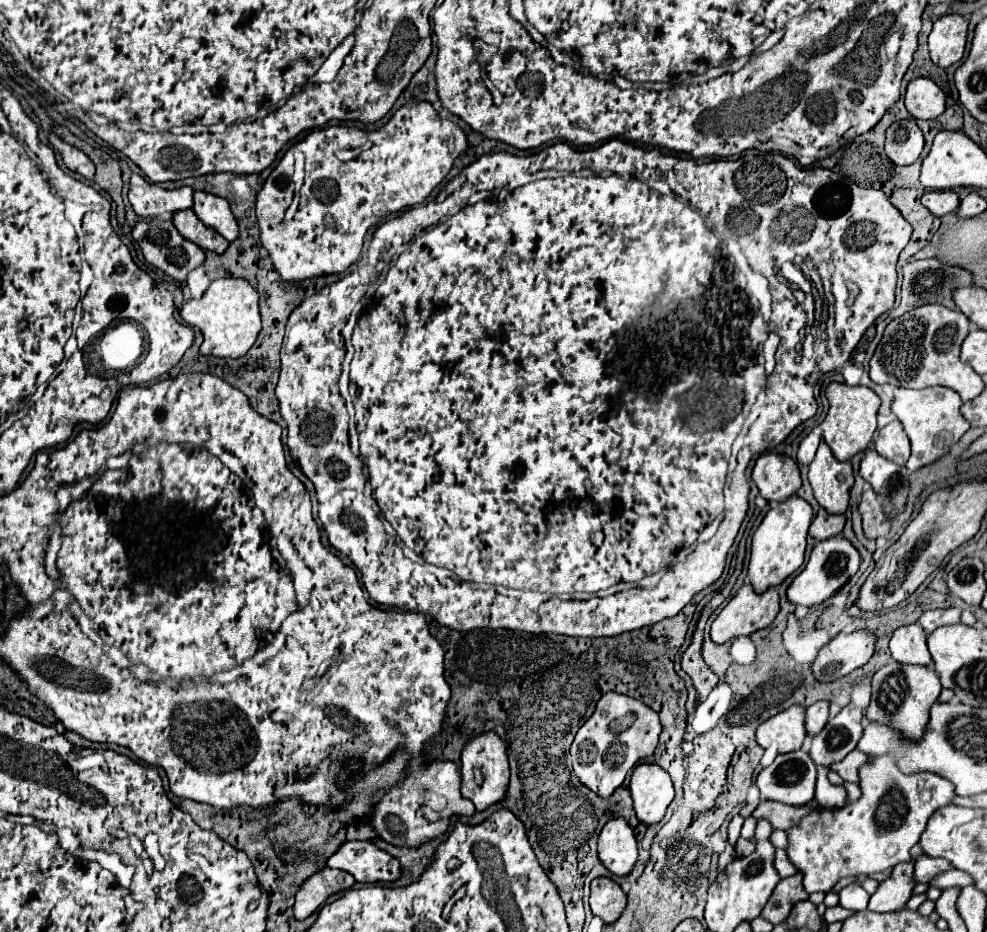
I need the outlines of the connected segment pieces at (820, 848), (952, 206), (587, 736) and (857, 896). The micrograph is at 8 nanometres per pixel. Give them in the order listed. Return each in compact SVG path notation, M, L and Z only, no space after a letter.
M873 758L861 768L861 800L837 809L819 809L805 816L789 834L789 860L803 872L803 886L807 892L829 892L843 876L873 874L895 868L911 860L911 848L919 842L929 816L953 802L955 788L949 780L919 772L903 774L895 768L891 758Z
M935 190L935 192L925 192L925 194L921 196L921 202L923 202L923 206L925 206L931 214L935 214L935 216L941 218L941 216L945 216L945 214L955 212L955 210L959 208L961 198L959 198L959 194L953 192L953 190Z
M607 692L597 702L595 712L589 720L577 730L577 736L571 744L571 760L573 770L579 780L599 794L607 798L619 788L627 776L627 772L643 758L655 752L657 740L661 734L661 724L657 712L653 712L647 704L633 700L631 696L623 696L619 692Z
M857 882L845 886L839 892L839 904L843 908L849 908L849 910L865 910L867 908L867 902L869 902L869 894Z

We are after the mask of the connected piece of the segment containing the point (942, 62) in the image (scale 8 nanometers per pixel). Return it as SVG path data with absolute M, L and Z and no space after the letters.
M945 14L935 20L929 34L929 50L931 60L937 66L949 68L963 58L967 44L967 26L969 22L959 14Z

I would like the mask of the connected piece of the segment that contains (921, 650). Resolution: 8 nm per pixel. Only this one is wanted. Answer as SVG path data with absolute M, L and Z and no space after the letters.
M907 624L893 630L889 640L889 650L893 660L903 664L931 664L931 654L927 650L927 632L919 624Z

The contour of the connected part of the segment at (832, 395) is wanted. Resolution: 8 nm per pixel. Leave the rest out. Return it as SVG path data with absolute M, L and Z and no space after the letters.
M831 382L827 386L825 396L829 400L829 412L827 412L825 420L801 440L799 452L797 452L797 462L801 462L801 464L809 464L813 460L813 456L817 452L817 444L821 440L827 442L827 446L831 448L831 452L837 460L851 460L855 454L863 452L869 446L869 442L873 440L873 434L877 430L877 410L879 410L881 400L871 388Z

